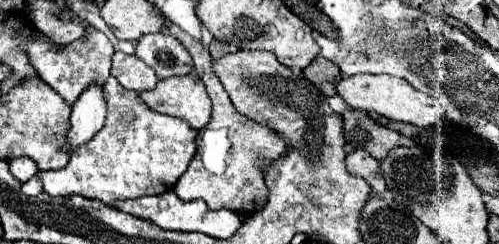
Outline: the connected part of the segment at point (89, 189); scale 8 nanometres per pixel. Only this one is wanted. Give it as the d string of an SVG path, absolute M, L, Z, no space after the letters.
M112 76L106 80L104 92L108 114L102 130L72 152L66 168L38 174L44 192L50 196L80 194L90 200L100 200L106 206L114 206L118 200L134 200L172 190L196 154L194 140L198 132L182 118L154 112L142 102L138 92L120 86Z

